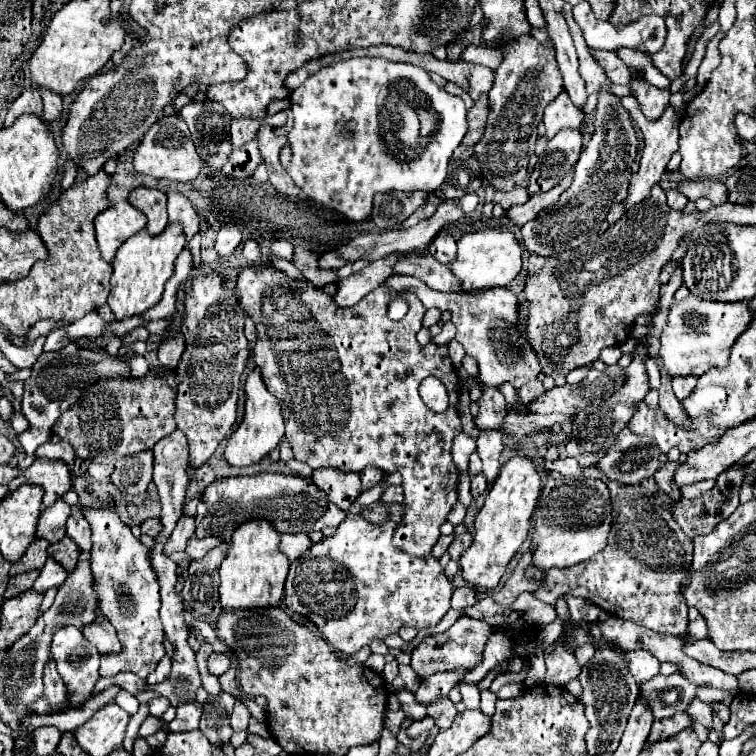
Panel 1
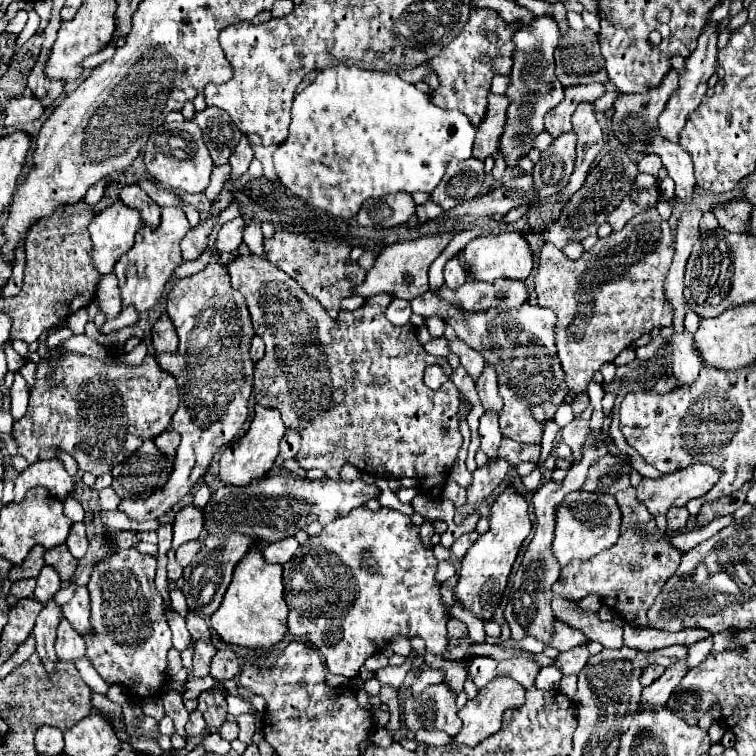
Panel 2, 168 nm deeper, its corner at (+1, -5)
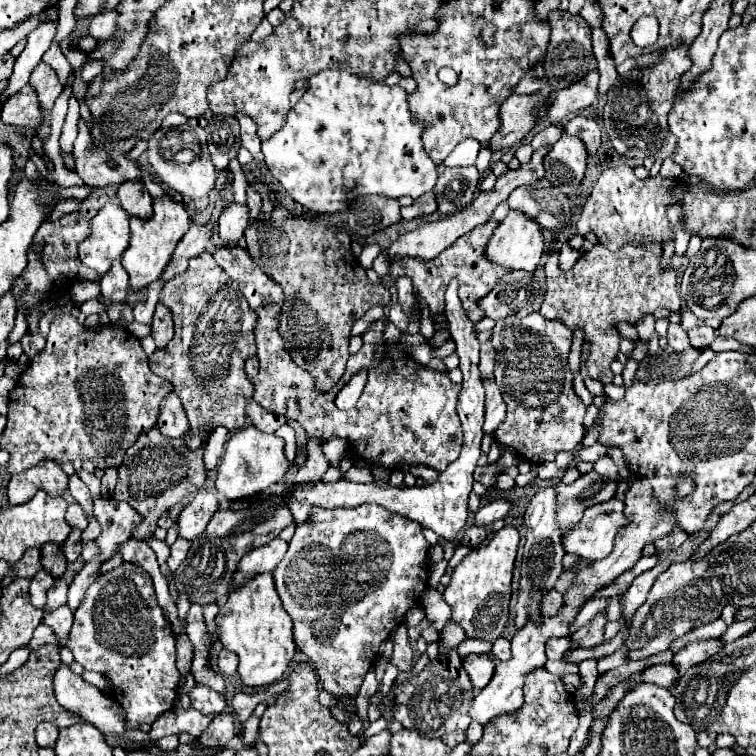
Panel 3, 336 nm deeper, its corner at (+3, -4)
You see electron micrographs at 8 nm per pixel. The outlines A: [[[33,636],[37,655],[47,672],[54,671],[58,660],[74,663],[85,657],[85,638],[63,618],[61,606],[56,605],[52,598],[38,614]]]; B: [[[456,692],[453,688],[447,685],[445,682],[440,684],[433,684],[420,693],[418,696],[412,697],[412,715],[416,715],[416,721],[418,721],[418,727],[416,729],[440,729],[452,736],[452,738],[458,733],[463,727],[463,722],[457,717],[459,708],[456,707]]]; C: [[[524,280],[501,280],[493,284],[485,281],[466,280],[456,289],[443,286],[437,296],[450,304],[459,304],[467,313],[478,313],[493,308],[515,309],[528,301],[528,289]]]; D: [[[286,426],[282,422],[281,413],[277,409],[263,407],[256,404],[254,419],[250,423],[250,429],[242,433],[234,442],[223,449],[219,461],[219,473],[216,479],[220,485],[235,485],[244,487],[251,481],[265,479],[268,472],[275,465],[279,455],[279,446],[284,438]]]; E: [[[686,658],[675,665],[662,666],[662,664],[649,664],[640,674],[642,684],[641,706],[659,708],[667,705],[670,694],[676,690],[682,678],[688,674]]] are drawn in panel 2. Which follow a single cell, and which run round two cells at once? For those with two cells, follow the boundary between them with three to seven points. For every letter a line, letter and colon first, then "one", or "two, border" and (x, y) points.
A: two, border (62, 617), (55, 628), (53, 642), (55, 654), (59, 659)
B: one
C: one
D: one
E: two, border (666, 667), (657, 678), (643, 688)

